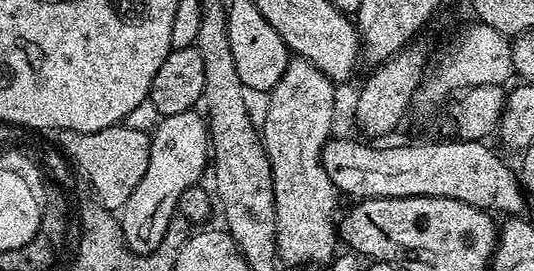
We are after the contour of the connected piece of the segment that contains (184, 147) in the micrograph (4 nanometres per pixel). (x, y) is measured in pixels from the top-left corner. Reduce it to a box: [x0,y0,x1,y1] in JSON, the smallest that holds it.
[119,109,211,254]

